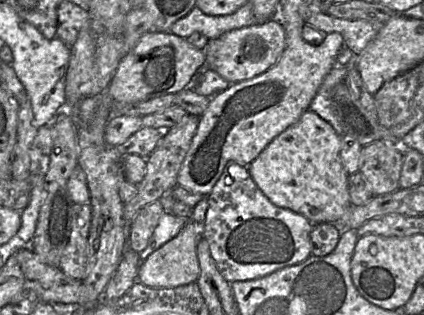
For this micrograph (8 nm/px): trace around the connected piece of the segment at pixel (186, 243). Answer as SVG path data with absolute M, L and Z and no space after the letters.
M190 219L186 220L185 225L176 237L153 252L141 263L138 281L151 288L175 288L196 282L200 274L196 250L200 237L200 227Z

